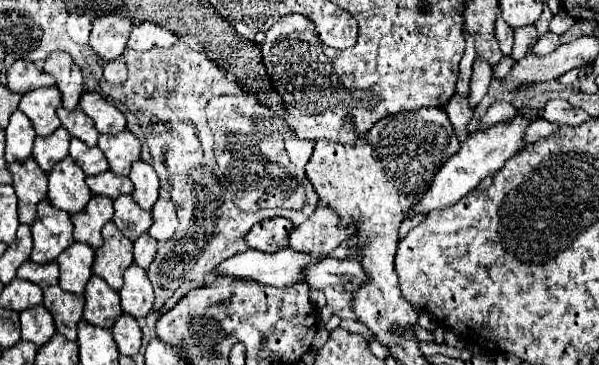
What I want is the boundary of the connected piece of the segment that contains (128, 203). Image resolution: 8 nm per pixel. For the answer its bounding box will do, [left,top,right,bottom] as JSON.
[114,195,152,241]

